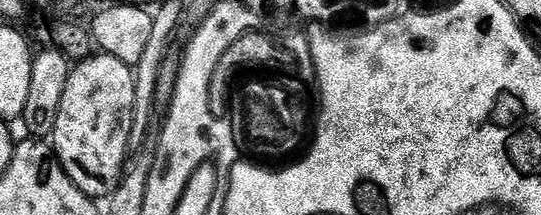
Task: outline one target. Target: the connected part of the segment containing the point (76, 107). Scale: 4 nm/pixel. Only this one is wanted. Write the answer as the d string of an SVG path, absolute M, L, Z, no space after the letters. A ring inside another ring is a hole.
M104 54L90 55L70 71L67 90L63 90L63 102L59 102L59 118L55 118L55 130L51 143L67 178L71 178L71 182L75 182L75 186L79 186L83 194L104 198L121 185L121 177L127 171L125 155L130 155L131 152L129 135L135 110L136 81L137 77L130 65L119 62L119 58L111 58Z

